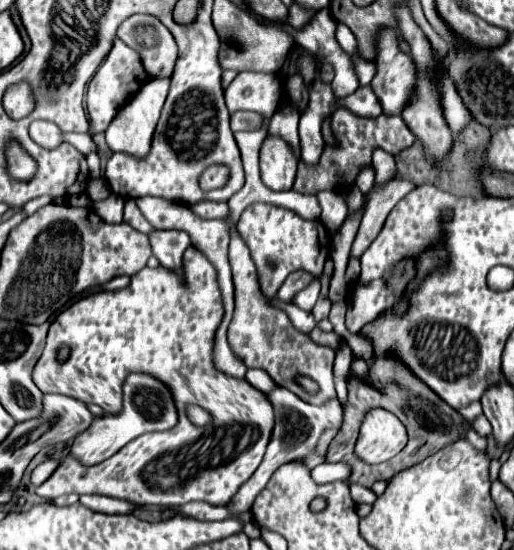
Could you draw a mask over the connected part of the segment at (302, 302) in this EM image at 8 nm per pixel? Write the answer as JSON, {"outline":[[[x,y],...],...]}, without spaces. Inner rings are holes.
{"outline":[[[312,280],[302,292],[296,294],[294,304],[296,304],[298,308],[302,308],[302,310],[312,310],[314,304],[316,304],[318,292],[320,292],[320,282],[318,282],[318,280]]]}

